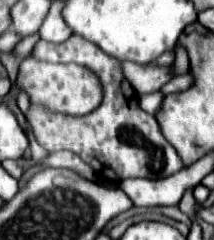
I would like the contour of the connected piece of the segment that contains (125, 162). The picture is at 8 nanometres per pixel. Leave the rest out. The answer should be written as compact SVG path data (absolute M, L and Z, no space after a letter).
M70 36L62 44L38 40L32 50L32 58L54 64L74 62L86 66L100 76L104 86L102 104L86 116L60 114L44 108L42 104L30 104L26 120L42 148L46 148L48 152L70 150L78 154L86 164L90 164L100 178L110 182L120 182L126 178L168 178L186 168L176 148L162 136L156 118L140 108L138 94L124 78L122 64L116 58L104 54L96 44L90 44L80 36Z

